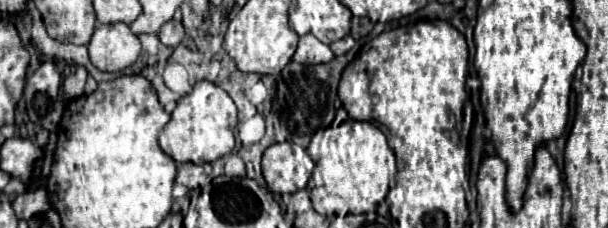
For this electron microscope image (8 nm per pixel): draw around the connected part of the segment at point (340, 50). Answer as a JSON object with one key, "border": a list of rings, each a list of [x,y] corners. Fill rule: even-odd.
{"border":[[[348,35],[346,39],[340,39],[340,41],[334,41],[332,45],[330,45],[330,49],[334,51],[334,55],[344,55],[344,53],[348,53],[350,49],[354,47],[354,39]]]}

